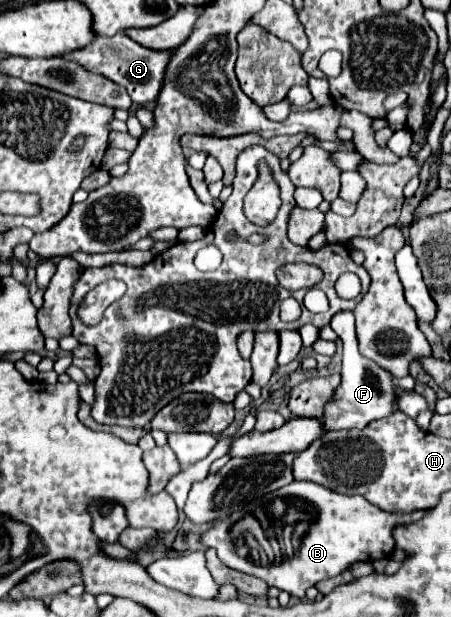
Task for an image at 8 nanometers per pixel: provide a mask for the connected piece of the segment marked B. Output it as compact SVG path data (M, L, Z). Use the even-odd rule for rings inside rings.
M293 482L285 488L277 490L277 498L301 498L301 506L305 512L309 512L311 520L307 522L305 530L299 530L299 540L291 542L291 550L279 550L279 556L271 548L269 540L265 538L257 518L253 514L245 514L239 520L233 522L232 519L217 520L212 523L211 528L203 534L201 542L209 548L215 548L219 559L239 572L263 578L271 586L277 586L291 596L303 598L305 590L315 586L317 582L325 578L339 576L345 572L351 564L355 562L373 562L389 556L395 548L393 540L393 526L397 522L415 522L425 516L423 512L411 512L411 514L391 514L381 508L375 508L375 504L367 502L363 496L345 496L331 492L329 488L323 488L321 484L311 484L311 482ZM239 548L245 548L245 556L237 554Z

